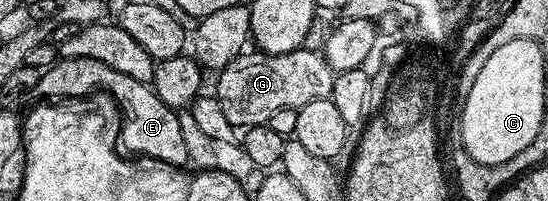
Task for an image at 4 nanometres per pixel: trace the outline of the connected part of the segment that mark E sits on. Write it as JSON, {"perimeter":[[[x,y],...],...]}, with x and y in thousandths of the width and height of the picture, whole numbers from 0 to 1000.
{"perimeter":[[[168,284],[108,289],[106,308],[77,353],[66,443],[58,443],[55,493],[62,502],[130,502],[173,463],[192,463],[208,488],[221,557],[221,726],[230,726],[245,771],[277,791],[301,821],[332,821],[341,806],[343,756],[336,662],[328,642],[325,552],[299,522],[272,413],[257,413],[234,363],[190,323],[190,303]]]}

